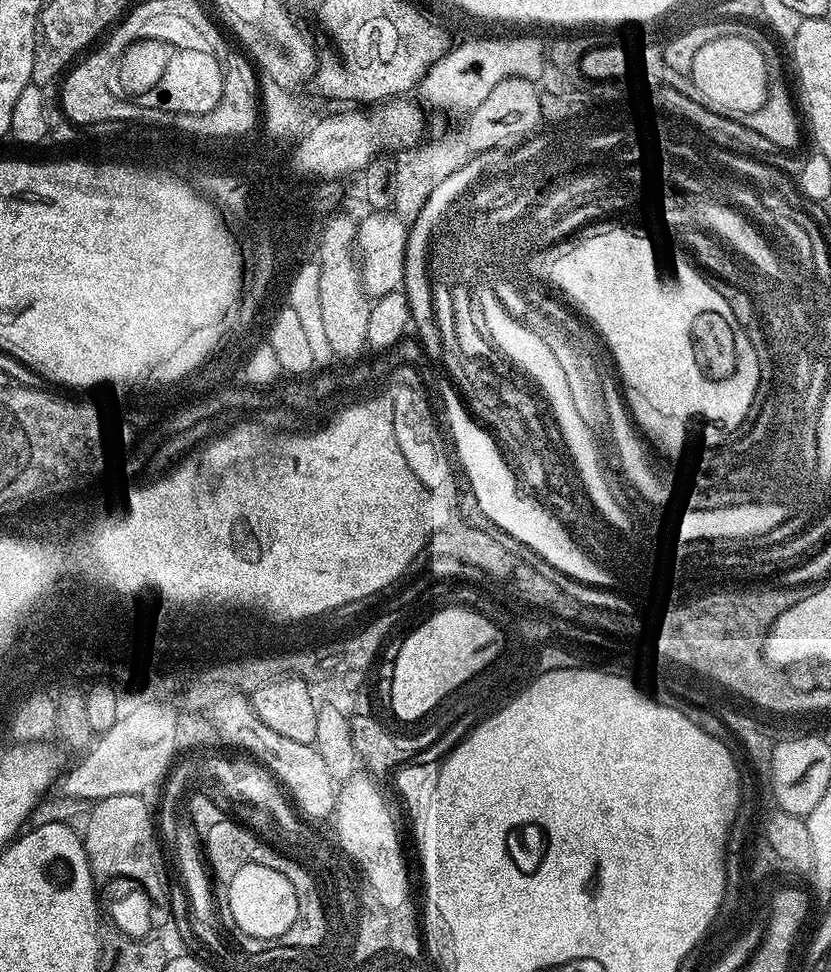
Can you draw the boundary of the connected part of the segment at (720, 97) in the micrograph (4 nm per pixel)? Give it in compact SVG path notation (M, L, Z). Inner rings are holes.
M740 37L719 38L703 46L694 58L690 82L696 87L695 95L710 111L729 118L747 118L750 114L754 114L754 110L762 110L768 97L768 75L762 50L758 50L758 46Z

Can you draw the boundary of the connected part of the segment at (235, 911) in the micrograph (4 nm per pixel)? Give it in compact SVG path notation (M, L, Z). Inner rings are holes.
M244 864L227 881L228 916L237 924L237 929L250 934L253 942L271 940L279 936L287 937L294 926L294 918L298 918L298 894L294 894L294 886L278 870L270 870L270 866Z

